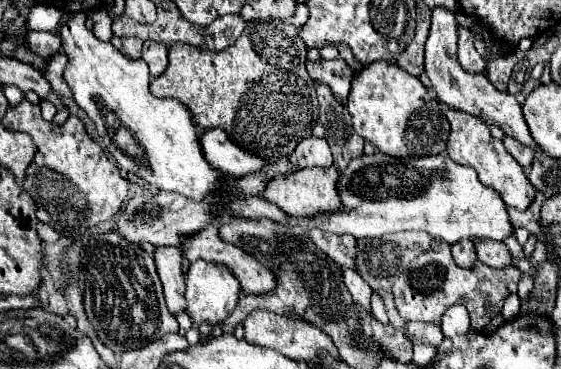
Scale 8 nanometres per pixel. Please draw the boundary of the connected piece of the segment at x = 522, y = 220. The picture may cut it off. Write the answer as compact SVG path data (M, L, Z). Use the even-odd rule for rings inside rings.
M539 192L535 196L535 200L529 204L529 208L525 210L515 210L511 206L507 206L507 214L511 218L511 224L513 228L525 228L529 230L531 234L541 234L541 226L539 226L539 210L541 210L541 204L545 202L545 196Z

